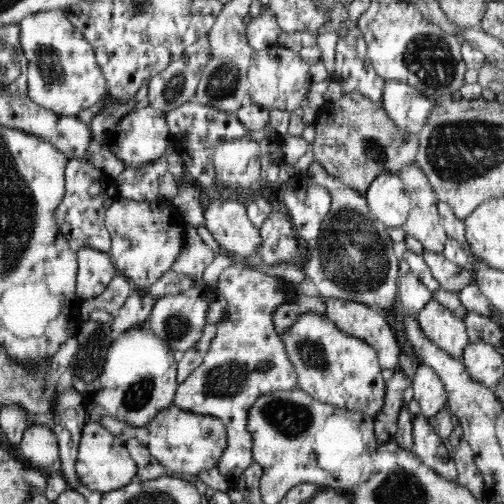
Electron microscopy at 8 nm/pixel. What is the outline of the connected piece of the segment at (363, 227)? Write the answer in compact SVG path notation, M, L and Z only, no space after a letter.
M312 160L308 177L331 192L331 210L321 224L319 237L307 246L309 260L304 264L305 276L310 276L320 295L340 298L374 306L380 310L392 309L399 278L398 256L384 226L369 209L364 194L346 186L340 179L328 174L317 160Z

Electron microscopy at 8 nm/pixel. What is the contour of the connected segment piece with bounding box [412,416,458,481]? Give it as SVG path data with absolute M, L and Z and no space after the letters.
M413 416L414 453L425 466L450 481L457 481L458 472L442 440L429 425L428 418Z

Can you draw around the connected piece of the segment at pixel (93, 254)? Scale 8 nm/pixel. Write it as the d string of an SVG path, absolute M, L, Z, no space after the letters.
M88 247L76 252L79 270L76 278L76 294L82 300L92 299L105 291L113 276L118 274L109 253Z

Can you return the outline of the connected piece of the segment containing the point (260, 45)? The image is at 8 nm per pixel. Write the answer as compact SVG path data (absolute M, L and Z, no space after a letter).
M266 6L257 17L252 18L246 25L247 43L255 52L265 52L268 48L276 45L281 32L275 16L269 6Z

